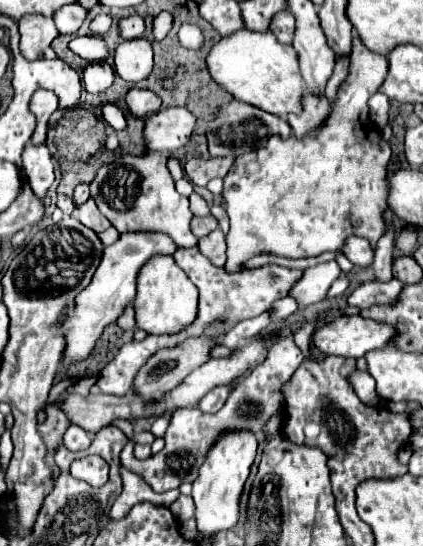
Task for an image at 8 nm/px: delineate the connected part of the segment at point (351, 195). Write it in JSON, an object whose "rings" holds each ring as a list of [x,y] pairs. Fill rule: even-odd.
{"rings":[[[353,32],[353,52],[351,52],[351,66],[349,76],[341,84],[337,92],[337,100],[331,106],[333,112],[325,122],[325,128],[309,138],[297,140],[291,136],[283,140],[279,136],[269,138],[266,145],[251,152],[243,154],[235,160],[235,172],[229,172],[223,182],[223,200],[225,210],[231,218],[231,228],[227,234],[227,272],[241,272],[243,264],[259,254],[275,254],[287,258],[309,258],[321,252],[337,252],[343,248],[347,238],[363,236],[371,240],[375,248],[377,240],[385,232],[383,226],[383,212],[387,208],[387,164],[391,160],[391,146],[381,138],[375,126],[371,128],[367,100],[379,90],[387,76],[387,56],[371,52]],[[257,162],[259,170],[249,174],[247,164]]]}

